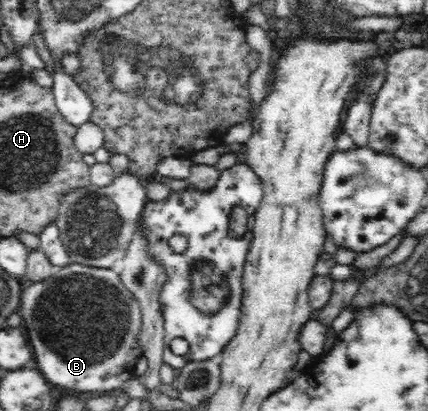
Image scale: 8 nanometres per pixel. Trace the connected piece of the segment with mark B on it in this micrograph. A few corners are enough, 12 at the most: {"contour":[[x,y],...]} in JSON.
{"contour":[[71,264],[22,290],[50,383],[116,392],[143,355],[111,268]]}

